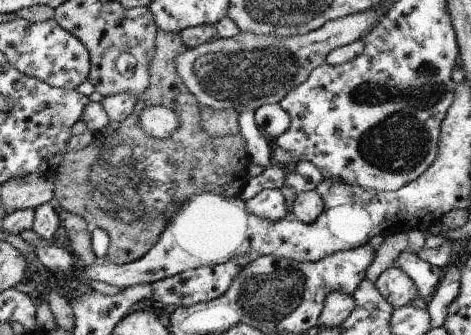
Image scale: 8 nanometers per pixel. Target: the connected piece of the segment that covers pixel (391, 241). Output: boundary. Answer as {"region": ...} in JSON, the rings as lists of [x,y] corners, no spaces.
{"region":[[[397,232],[391,235],[386,235],[384,242],[376,249],[376,257],[366,270],[366,279],[369,282],[374,282],[379,278],[379,275],[390,266],[393,266],[394,260],[403,251],[408,250],[407,233]]]}

